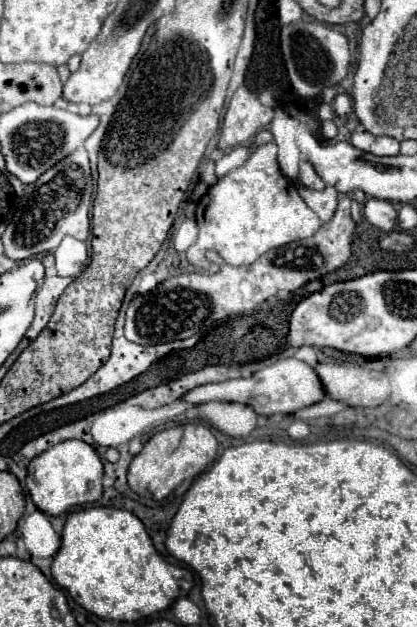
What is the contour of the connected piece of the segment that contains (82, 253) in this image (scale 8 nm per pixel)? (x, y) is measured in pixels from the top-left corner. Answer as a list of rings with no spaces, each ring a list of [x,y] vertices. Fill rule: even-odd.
[[[65,236],[51,254],[55,258],[55,268],[59,276],[75,280],[87,266],[87,246],[73,236]]]

